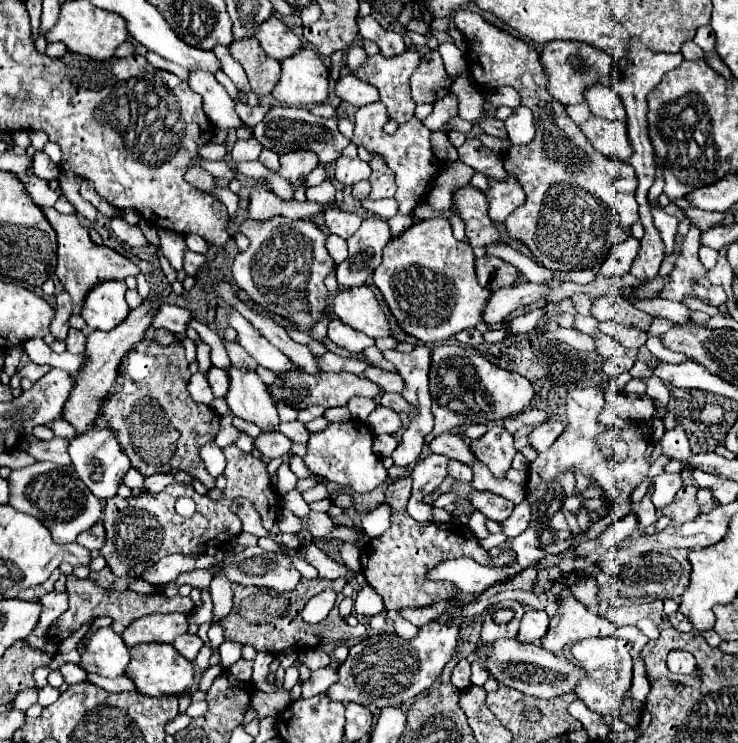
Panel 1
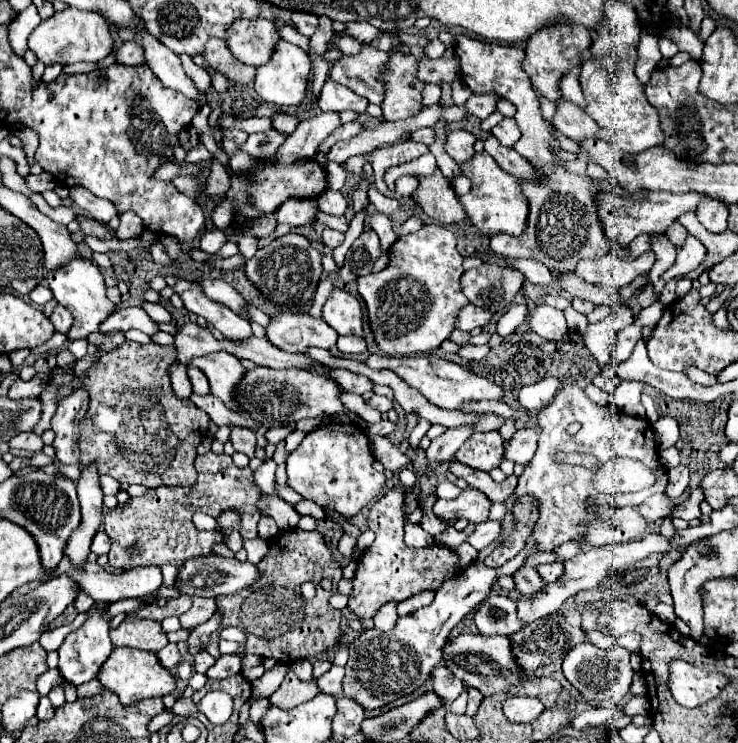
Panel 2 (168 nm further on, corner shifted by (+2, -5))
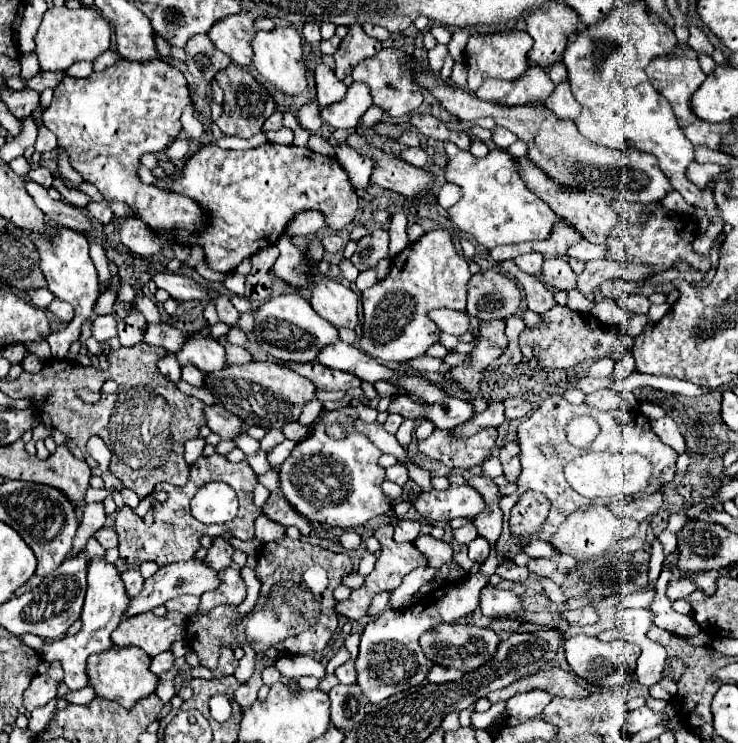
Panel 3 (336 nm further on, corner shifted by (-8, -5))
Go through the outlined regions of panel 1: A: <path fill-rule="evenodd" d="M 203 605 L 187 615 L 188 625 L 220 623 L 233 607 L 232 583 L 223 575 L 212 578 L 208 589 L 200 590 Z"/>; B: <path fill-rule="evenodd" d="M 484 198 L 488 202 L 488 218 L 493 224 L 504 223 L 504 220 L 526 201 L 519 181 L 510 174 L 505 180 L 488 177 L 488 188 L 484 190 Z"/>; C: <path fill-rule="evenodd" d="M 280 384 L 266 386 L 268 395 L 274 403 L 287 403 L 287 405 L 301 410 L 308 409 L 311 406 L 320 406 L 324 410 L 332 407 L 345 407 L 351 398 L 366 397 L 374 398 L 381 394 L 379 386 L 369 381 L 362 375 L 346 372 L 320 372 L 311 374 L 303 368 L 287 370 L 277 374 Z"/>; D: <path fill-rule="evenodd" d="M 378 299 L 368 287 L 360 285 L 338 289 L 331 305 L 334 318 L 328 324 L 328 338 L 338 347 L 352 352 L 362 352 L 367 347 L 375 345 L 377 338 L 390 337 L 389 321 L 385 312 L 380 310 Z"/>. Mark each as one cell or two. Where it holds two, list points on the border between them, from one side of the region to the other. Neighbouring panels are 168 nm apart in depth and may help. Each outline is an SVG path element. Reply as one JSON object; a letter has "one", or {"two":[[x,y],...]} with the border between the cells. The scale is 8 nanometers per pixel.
{"A":{"two":[[208,589],[212,602],[211,623]]},"B":"one","C":"one","D":{"two":[[335,317],[352,329],[358,330],[374,340]]}}

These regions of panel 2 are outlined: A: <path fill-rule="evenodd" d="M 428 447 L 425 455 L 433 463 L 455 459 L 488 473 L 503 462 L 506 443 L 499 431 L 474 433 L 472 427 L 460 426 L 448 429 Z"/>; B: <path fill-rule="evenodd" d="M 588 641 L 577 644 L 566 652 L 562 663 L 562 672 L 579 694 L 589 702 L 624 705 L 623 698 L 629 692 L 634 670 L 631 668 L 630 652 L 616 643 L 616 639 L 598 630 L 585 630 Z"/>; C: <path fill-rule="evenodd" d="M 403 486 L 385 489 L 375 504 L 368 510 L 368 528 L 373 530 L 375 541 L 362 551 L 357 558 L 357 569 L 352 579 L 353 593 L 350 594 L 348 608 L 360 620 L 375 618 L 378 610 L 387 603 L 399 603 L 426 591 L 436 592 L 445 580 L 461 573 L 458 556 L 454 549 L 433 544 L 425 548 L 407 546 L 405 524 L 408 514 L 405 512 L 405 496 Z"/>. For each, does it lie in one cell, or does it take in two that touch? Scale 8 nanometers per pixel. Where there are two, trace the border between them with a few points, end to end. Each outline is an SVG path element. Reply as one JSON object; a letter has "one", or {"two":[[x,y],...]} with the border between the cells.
{"A":{"two":[[473,432],[456,450],[454,458]]},"B":{"two":[[588,641],[604,649],[609,648],[615,643]]},"C":"one"}

